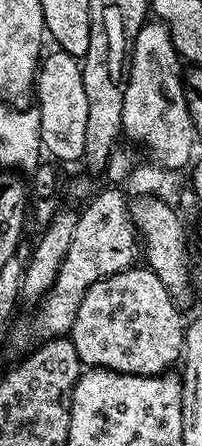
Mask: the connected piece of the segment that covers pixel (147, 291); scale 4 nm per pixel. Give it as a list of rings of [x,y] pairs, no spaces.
[[[133,267],[103,277],[82,299],[78,315],[74,315],[74,327],[70,334],[74,351],[78,351],[81,366],[94,369],[112,369],[115,373],[129,373],[135,377],[159,377],[179,362],[184,347],[185,318],[180,318],[177,302],[166,291],[162,279],[153,269]]]

